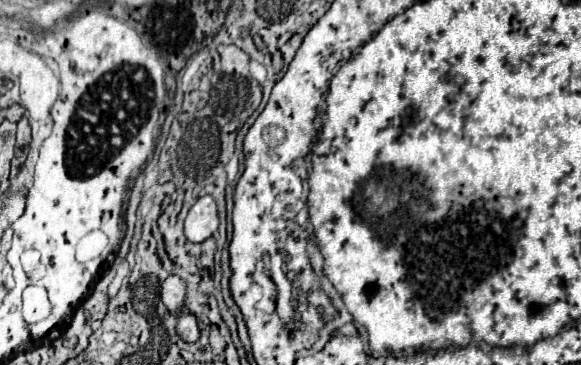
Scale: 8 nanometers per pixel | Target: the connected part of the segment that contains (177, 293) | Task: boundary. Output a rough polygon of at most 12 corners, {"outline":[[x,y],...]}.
{"outline":[[180,276],[160,284],[162,302],[170,312],[184,304],[186,284]]}

